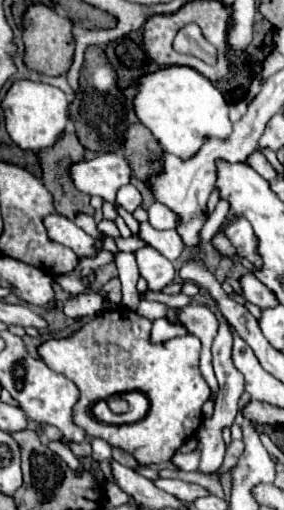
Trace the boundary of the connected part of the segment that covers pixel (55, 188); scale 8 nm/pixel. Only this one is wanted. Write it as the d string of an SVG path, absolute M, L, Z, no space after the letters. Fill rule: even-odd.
M65 130L63 138L59 138L55 146L37 152L37 160L43 170L43 186L47 186L47 190L53 194L55 212L67 218L73 218L77 212L93 214L89 196L75 190L71 178L67 176L67 168L73 162L83 160L83 154L85 148L79 144L73 130Z

